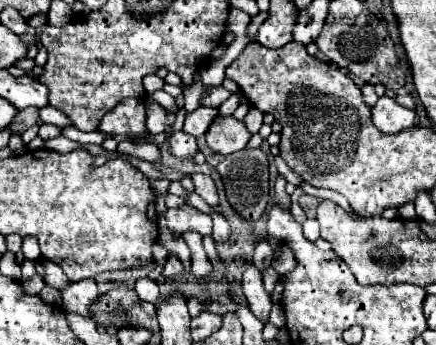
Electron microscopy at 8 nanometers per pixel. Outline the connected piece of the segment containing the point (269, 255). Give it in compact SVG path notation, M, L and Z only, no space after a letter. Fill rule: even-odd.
M265 239L259 241L257 247L255 247L255 253L253 253L253 265L255 265L257 269L265 269L265 267L271 265L271 259L273 259L273 249L271 249L271 245L269 245Z

